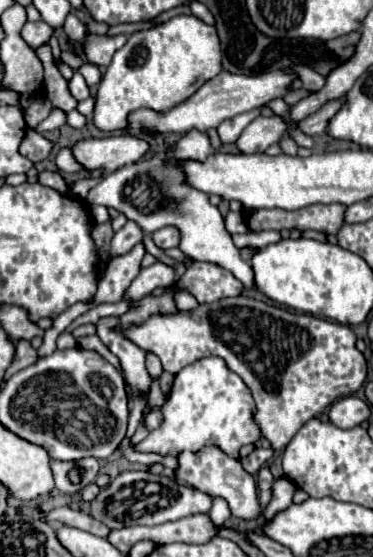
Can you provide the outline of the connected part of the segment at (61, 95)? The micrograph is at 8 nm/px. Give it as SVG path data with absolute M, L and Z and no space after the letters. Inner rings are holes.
M43 45L37 49L37 55L43 61L45 67L45 85L47 85L47 99L53 103L53 107L59 107L63 111L71 111L77 107L77 99L69 93L67 81L59 73L59 69L53 65L51 47Z

